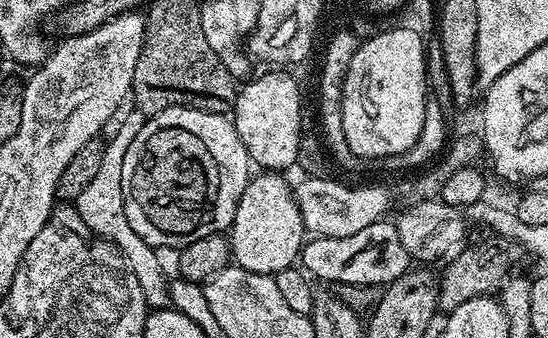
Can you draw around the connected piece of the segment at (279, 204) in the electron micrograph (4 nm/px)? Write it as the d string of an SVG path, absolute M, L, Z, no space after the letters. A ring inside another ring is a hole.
M279 173L257 175L248 182L245 193L241 193L241 201L237 201L237 213L229 228L231 258L253 273L275 276L300 258L305 230L292 184L287 184Z

